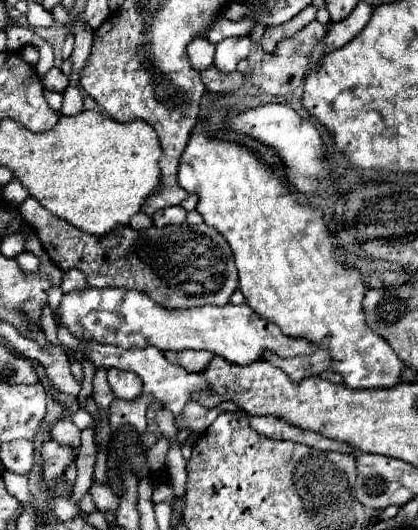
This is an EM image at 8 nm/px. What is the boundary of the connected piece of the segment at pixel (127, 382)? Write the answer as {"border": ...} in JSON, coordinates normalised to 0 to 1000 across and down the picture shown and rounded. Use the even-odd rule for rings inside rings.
{"border":[[[261,696],[256,700],[256,719],[266,738],[275,742],[280,753],[328,753],[342,742],[342,719],[313,704],[313,700],[285,700],[285,696]]]}

